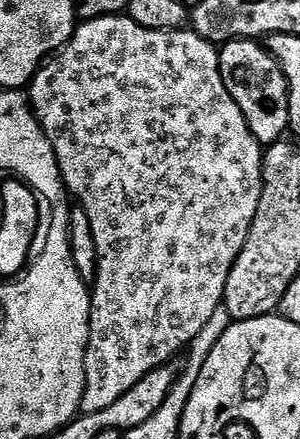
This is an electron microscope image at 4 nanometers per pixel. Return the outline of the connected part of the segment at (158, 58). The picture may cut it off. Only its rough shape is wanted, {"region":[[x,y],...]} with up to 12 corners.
{"region":[[190,28],[29,87],[97,244],[82,413],[223,305],[264,147]]}

